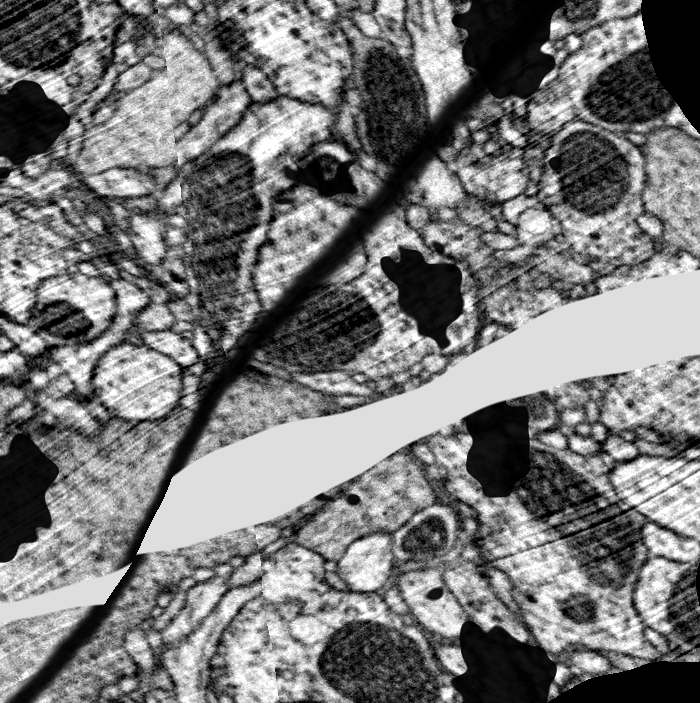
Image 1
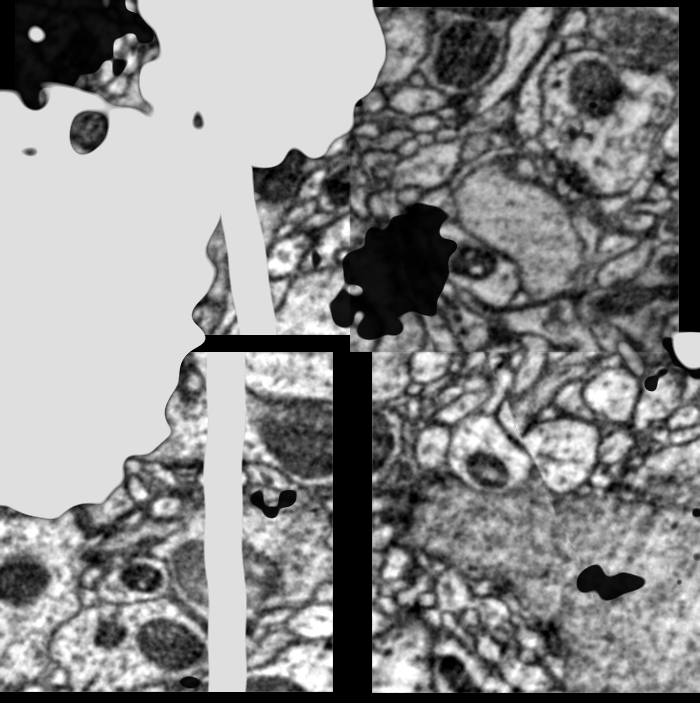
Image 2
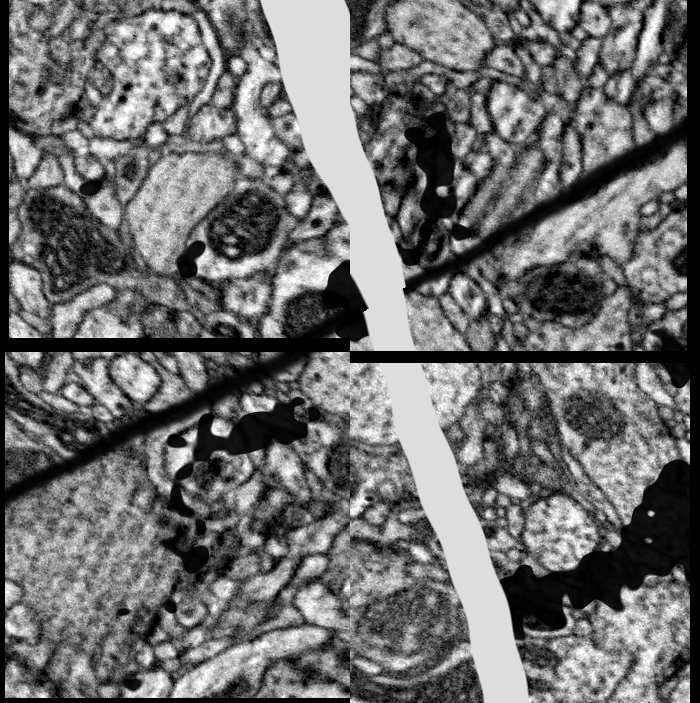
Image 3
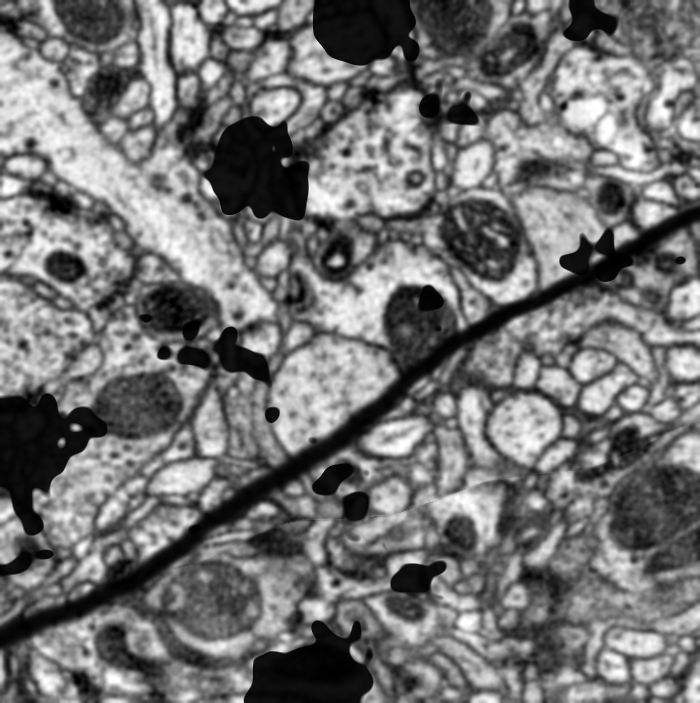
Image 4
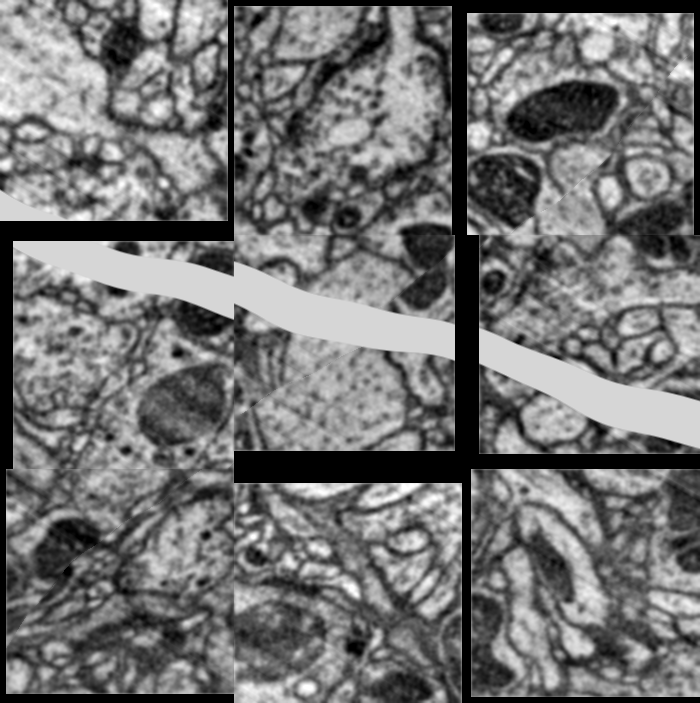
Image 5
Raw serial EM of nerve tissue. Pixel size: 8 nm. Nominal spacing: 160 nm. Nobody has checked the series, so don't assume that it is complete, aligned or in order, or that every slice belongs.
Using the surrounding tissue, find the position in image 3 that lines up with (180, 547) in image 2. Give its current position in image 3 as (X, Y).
(437, 589)

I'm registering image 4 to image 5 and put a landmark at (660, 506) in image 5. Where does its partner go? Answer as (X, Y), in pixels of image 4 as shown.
(601, 523)

